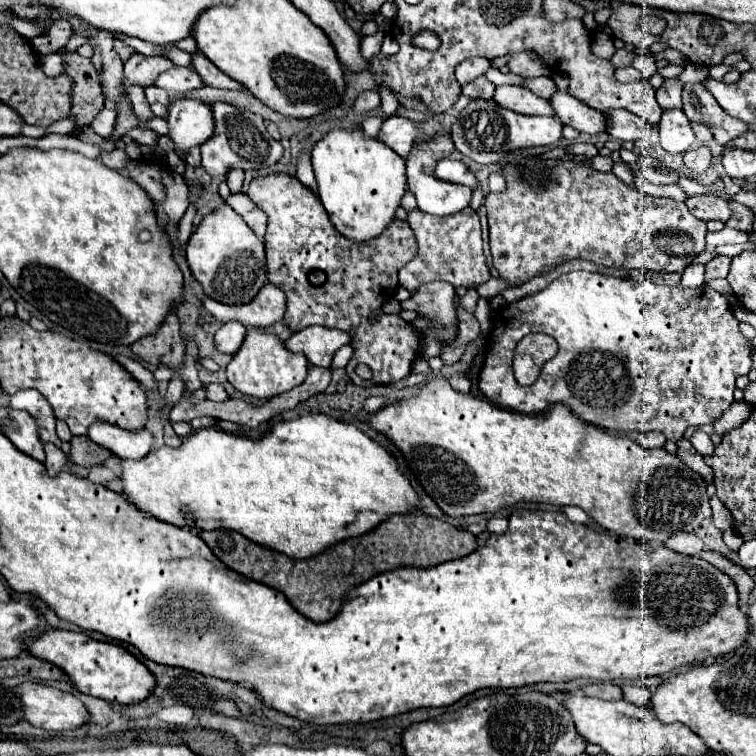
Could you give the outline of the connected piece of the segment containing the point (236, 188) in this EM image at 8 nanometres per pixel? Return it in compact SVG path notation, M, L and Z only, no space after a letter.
M234 168L234 170L228 172L228 186L230 186L230 190L232 190L234 194L242 192L242 182L244 182L244 170Z

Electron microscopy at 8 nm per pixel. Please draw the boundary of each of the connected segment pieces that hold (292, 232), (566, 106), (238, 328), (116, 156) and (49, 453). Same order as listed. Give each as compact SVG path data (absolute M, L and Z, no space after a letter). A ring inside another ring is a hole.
M270 174L254 178L248 188L250 200L268 216L266 230L266 266L268 280L286 292L288 308L284 324L296 332L318 324L338 328L350 334L354 354L346 364L346 374L356 386L388 384L410 374L412 364L420 358L420 336L412 324L396 314L384 314L382 304L394 298L398 290L398 270L416 256L416 238L406 222L394 220L382 236L364 244L352 242L332 226L318 196L288 174ZM370 312L380 312L378 322L370 322ZM364 362L372 368L374 378L362 380L354 370Z
M562 73L553 75L553 79L558 84L560 92L556 92L550 98L550 104L556 112L556 116L562 120L562 124L568 124L572 128L576 128L578 132L586 132L586 134L602 134L606 132L606 124L604 124L604 114L582 104L580 100L568 96L564 90L569 86L568 76Z
M232 320L232 322L222 324L222 328L214 334L214 342L216 342L216 348L220 352L234 354L242 346L244 336L246 336L246 326Z
M116 148L116 150L112 150L112 152L102 152L100 154L100 160L108 166L108 168L114 168L114 170L118 170L118 172L124 172L124 164L128 164L128 154L124 152L124 150L120 150L120 148Z
M44 444L44 450L46 450L46 470L50 476L56 476L64 470L66 466L66 456L60 448L56 448L54 444Z

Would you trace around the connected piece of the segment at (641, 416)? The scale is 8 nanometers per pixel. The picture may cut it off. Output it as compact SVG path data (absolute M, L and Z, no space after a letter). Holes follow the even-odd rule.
M568 272L568 274L562 274L558 280L554 280L550 286L546 286L542 292L538 292L534 296L528 296L528 298L522 298L518 302L506 304L504 308L500 308L494 314L494 326L492 326L490 336L488 336L486 362L484 362L484 368L480 372L478 388L480 388L480 392L492 404L498 404L498 406L508 408L508 410L514 410L514 412L538 414L538 412L546 410L550 404L560 402L560 404L568 406L578 418L582 418L584 422L590 422L594 426L600 426L600 428L606 428L606 430L614 430L614 432L630 432L630 430L650 432L650 430L656 430L656 432L662 432L668 440L678 442L684 436L684 432L686 432L688 426L712 424L712 422L716 422L732 406L732 402L734 402L734 390L736 390L736 376L748 374L750 368L752 368L750 350L752 350L752 342L740 334L738 320L734 318L728 300L720 292L716 292L716 290L712 290L708 286L694 288L694 290L692 288L682 288L682 286L668 288L668 286L652 284L648 280L646 282L636 282L636 280L624 280L624 278L616 278L616 276L604 276L604 274L596 274L596 272ZM530 332L542 332L542 334L554 336L556 342L558 342L558 346L560 346L560 350L558 350L558 354L552 360L548 360L544 364L540 378L532 386L524 388L514 378L512 358L514 358L516 344L526 334L530 334Z

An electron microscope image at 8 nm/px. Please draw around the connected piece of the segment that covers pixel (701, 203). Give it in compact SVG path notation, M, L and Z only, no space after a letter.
M714 194L690 196L686 200L686 206L696 218L700 218L704 222L708 222L708 220L724 220L726 222L732 216L728 202L724 198L714 196Z

